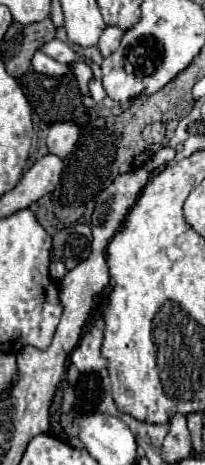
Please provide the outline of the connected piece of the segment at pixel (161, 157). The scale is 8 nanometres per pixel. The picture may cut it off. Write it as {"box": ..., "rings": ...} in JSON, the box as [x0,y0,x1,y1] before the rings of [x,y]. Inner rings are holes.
{"box":[144,149,178,171],"rings":[[[160,149],[160,151],[144,165],[144,169],[146,169],[146,171],[158,171],[158,169],[162,169],[170,159],[174,159],[176,153],[178,153],[178,149]]]}

